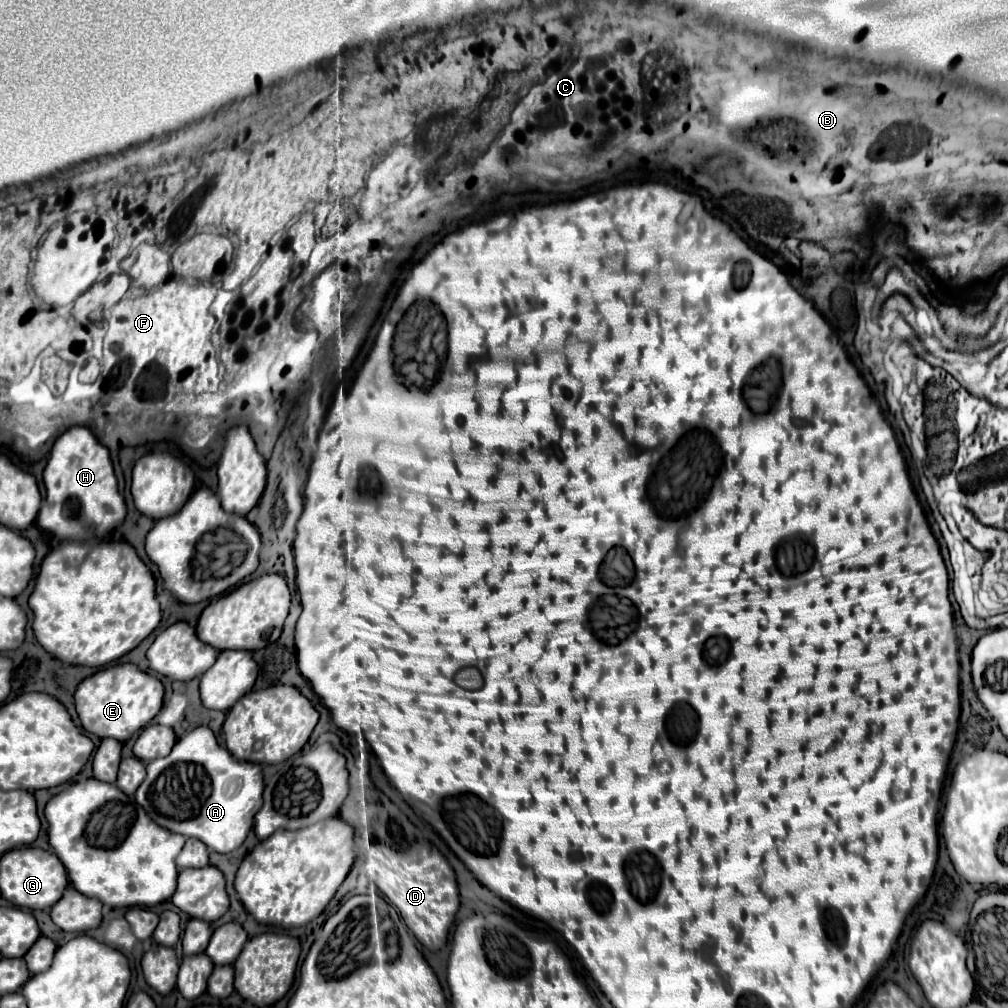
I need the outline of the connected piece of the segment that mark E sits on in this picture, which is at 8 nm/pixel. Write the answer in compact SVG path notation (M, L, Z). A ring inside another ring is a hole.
M113 665L87 677L75 693L75 709L81 727L101 739L111 737L121 743L131 739L143 727L147 727L159 713L163 703L163 685L149 673L139 671L135 665Z

